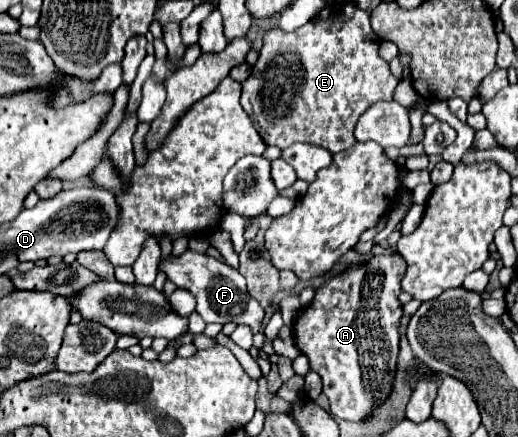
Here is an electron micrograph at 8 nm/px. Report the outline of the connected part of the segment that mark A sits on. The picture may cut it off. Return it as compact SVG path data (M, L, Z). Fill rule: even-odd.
M377 255L365 265L335 275L317 289L311 305L303 309L295 321L295 343L301 353L307 355L311 371L323 379L323 393L329 397L331 415L335 417L363 421L391 393L399 353L399 321L403 315L403 307L397 299L401 293L403 267L407 265L401 255Z

